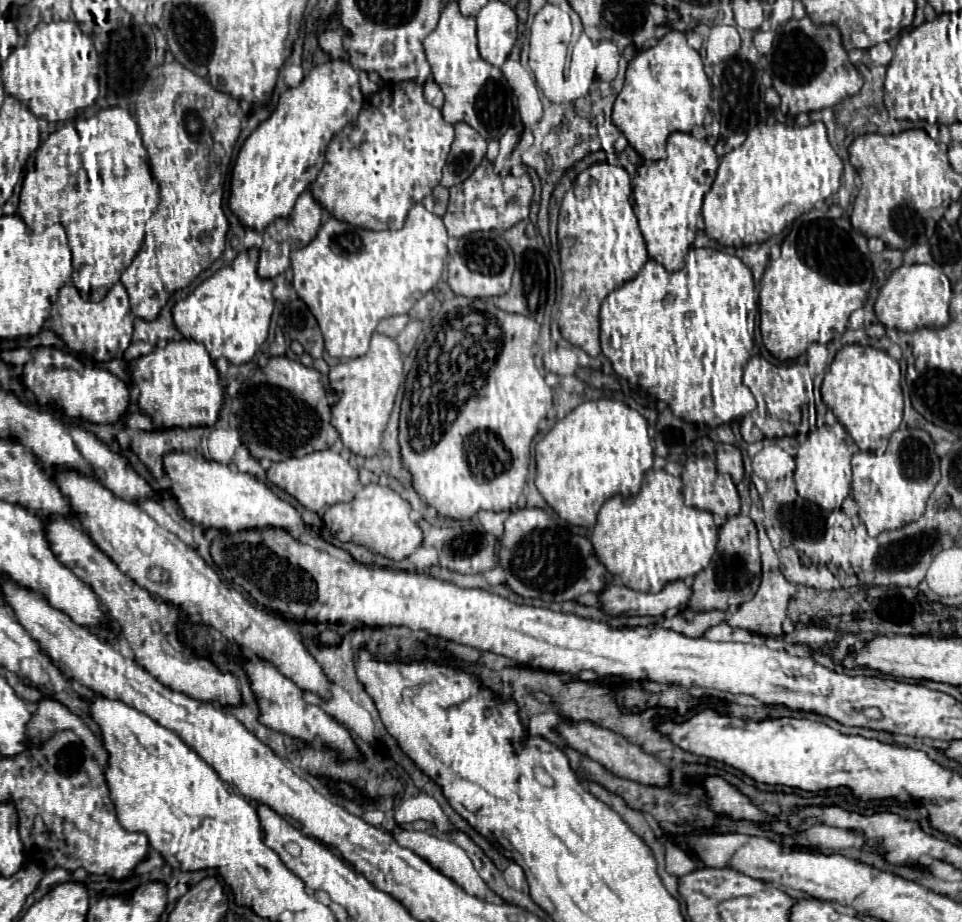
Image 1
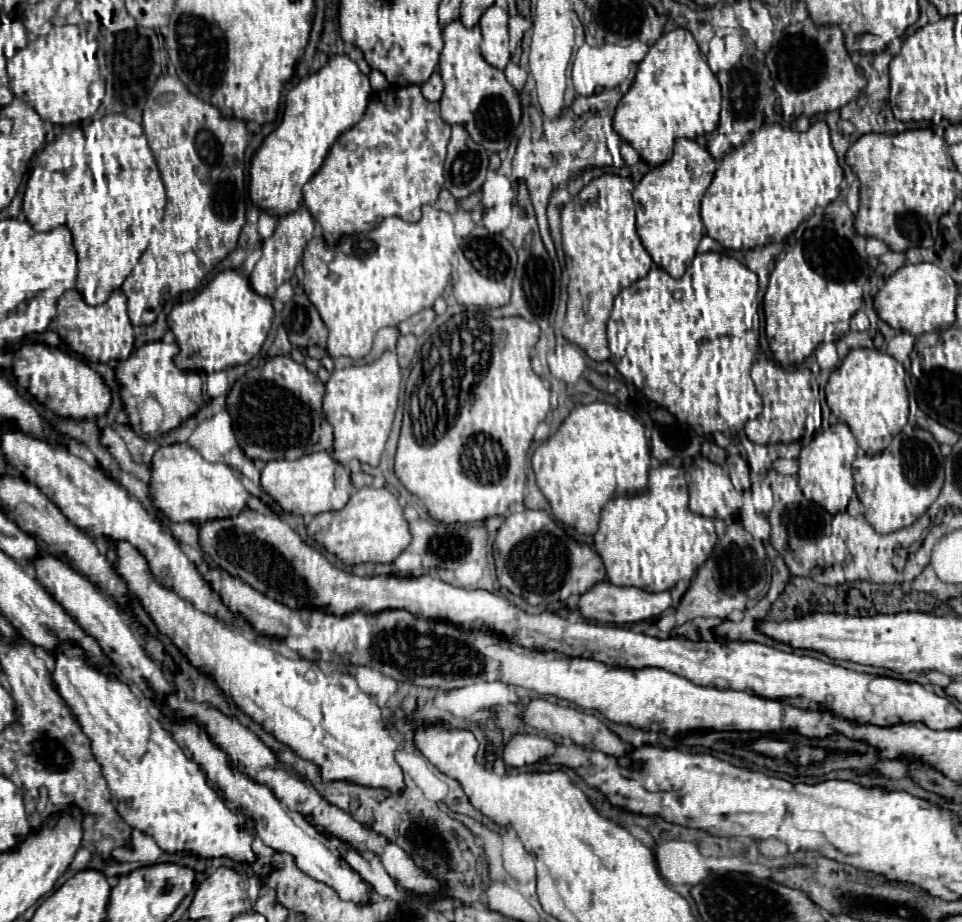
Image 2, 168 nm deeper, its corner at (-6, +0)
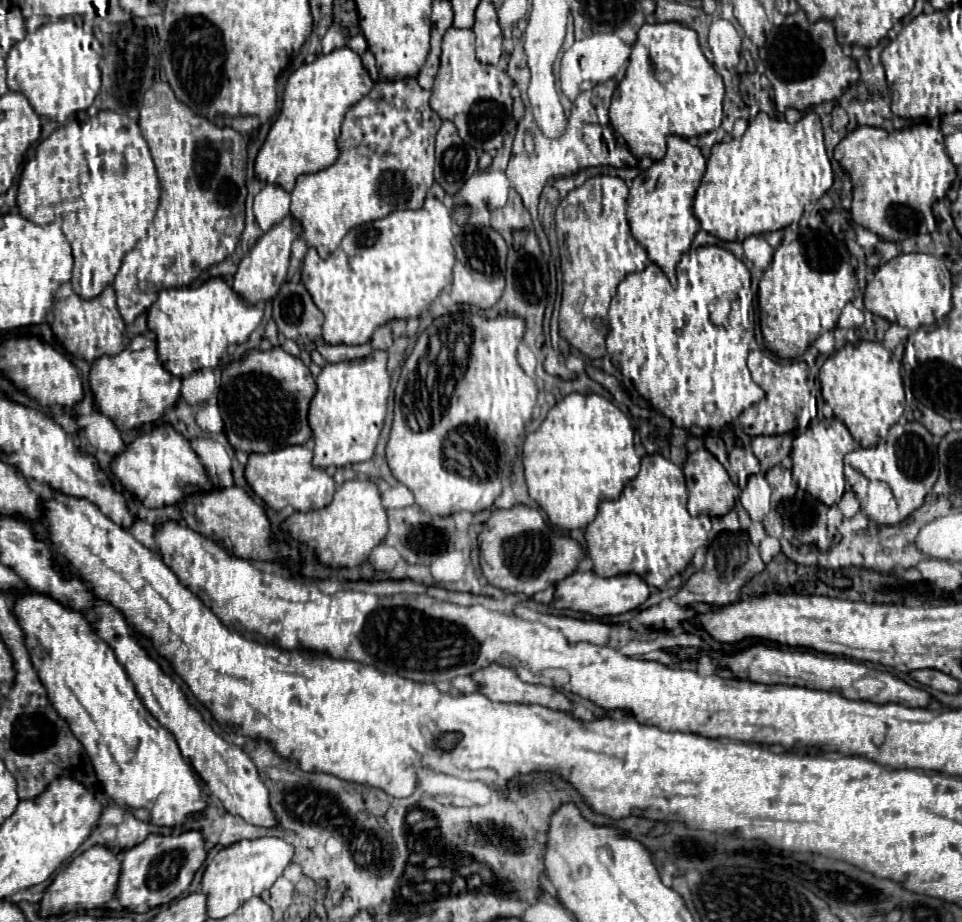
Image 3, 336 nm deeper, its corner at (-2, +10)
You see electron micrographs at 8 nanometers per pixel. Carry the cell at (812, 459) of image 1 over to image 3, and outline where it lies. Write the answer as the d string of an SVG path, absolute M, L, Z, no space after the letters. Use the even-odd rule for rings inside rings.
M832 420L832 422L818 422L813 426L809 426L808 430L800 436L794 438L794 446L792 446L792 480L806 490L812 498L820 500L826 506L838 504L844 488L846 488L846 480L844 480L844 468L842 468L842 458L844 454L848 454L850 450L854 450L854 440L848 432L848 428L840 422L840 420Z

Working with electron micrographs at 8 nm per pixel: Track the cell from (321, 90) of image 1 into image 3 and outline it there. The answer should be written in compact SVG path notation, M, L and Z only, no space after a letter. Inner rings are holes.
M348 46L332 54L318 56L310 64L302 64L290 74L278 120L272 124L264 146L256 156L256 176L266 184L278 184L290 192L302 174L320 172L332 166L338 156L340 124L350 106L354 106L374 86L362 58Z

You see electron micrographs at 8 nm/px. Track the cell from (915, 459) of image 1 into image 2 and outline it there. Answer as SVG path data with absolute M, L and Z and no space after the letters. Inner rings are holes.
M928 430L900 432L892 444L876 456L858 456L852 464L856 494L866 508L866 520L878 534L890 534L918 520L940 496L944 486L944 456Z

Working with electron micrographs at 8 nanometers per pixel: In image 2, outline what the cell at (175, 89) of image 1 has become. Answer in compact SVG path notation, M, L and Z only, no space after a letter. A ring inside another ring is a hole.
M160 76L156 86L152 88L148 100L146 100L146 106L144 106L144 122L142 122L142 128L144 128L144 134L148 136L148 144L154 152L154 158L156 158L156 164L158 164L158 170L160 170L160 176L162 176L162 182L166 186L166 192L164 188L164 194L168 196L168 204L164 206L164 216L162 218L162 226L155 230L156 240L148 244L146 252L142 254L142 258L138 260L138 264L134 266L134 270L130 272L130 276L124 280L122 284L122 292L126 294L128 298L128 314L130 314L130 320L134 326L138 324L150 324L164 308L164 304L168 300L172 300L174 296L188 292L198 288L202 282L202 278L214 268L214 264L218 264L222 258L226 258L228 252L232 252L236 248L236 242L238 242L238 236L240 236L240 230L242 230L242 224L244 224L244 150L246 150L246 142L248 142L248 128L242 120L238 118L232 118L232 116L224 116L214 104L208 104L204 102L202 98L194 96L192 92L188 92L188 88L182 84L182 80L178 76ZM236 160L238 160L238 166L236 166ZM228 170L228 176L222 176L222 172ZM218 178L220 178L220 198L218 198Z

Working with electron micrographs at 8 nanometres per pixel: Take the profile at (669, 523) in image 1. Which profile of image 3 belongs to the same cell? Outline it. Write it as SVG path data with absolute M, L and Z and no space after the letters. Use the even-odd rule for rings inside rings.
M646 454L642 458L642 466L636 478L632 478L618 500L604 500L598 508L598 516L594 522L586 526L584 538L588 556L594 564L594 572L598 576L616 576L616 574L638 574L648 586L664 588L668 580L676 574L680 574L692 560L694 552L708 542L708 534L711 532L710 517L706 515L690 516L686 510L686 484L682 470L666 460L660 454Z

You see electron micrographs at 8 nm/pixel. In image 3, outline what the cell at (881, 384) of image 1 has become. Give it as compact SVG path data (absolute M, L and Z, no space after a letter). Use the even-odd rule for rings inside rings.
M848 342L836 350L820 368L822 398L834 410L834 416L846 424L852 438L862 446L876 446L880 438L886 438L892 424L896 424L904 412L906 400L900 362L880 342Z

